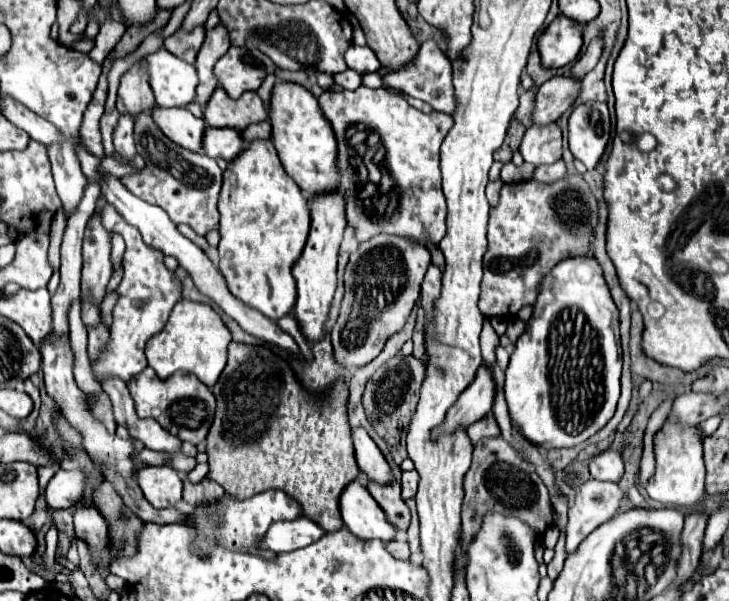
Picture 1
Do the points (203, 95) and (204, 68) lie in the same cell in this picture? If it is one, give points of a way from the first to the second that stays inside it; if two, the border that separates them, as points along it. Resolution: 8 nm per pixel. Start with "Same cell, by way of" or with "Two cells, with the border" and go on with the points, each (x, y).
Same cell, by way of (208, 82)

